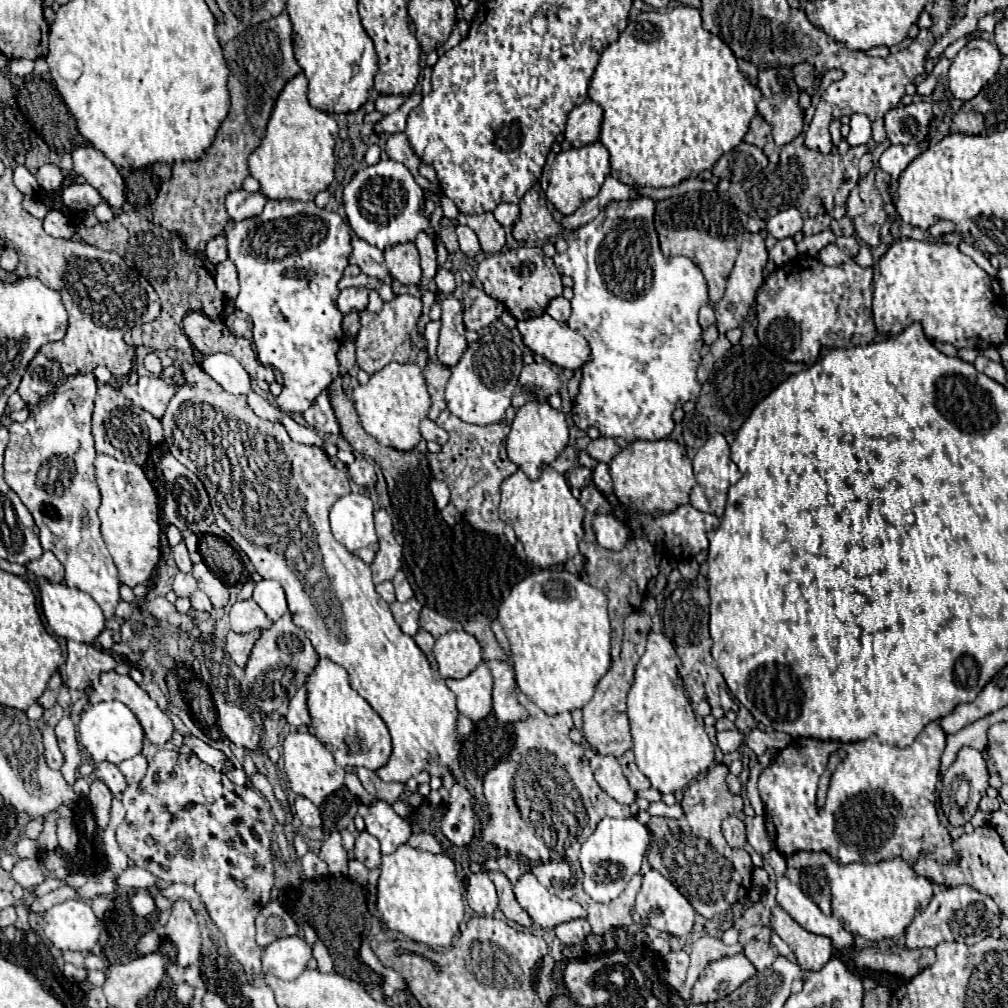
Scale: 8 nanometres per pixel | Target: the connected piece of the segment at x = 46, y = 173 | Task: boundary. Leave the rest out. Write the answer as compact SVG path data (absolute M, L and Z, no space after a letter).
M42 165L36 173L36 181L42 189L56 191L56 189L60 189L60 185L64 181L64 175L62 175L60 167L56 167L56 165Z

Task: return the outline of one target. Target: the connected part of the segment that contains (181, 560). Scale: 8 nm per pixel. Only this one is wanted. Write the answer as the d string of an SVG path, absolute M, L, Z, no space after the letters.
M184 543L176 545L176 547L172 549L172 553L174 553L174 561L176 561L178 569L184 571L184 573L188 573L188 571L192 569L192 561L190 561L190 557L188 557L188 551L186 551Z

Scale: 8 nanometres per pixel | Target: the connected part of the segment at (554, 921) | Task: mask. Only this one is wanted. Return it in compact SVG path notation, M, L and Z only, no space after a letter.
M530 871L524 873L516 881L514 895L516 895L520 907L542 929L550 929L550 927L556 927L564 921L572 921L578 917L586 917L586 913L578 901L560 899L560 897L552 895Z

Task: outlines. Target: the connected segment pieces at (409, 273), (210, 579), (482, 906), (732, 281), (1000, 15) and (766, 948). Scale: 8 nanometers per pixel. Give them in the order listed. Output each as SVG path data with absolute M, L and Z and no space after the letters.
M400 243L384 249L384 259L394 279L398 279L404 285L420 283L422 269L420 269L420 257L416 253L414 243Z
M204 563L194 565L192 575L198 581L198 587L210 597L214 609L224 609L228 605L228 587L208 571L208 567Z
M486 873L470 875L466 887L466 901L478 915L492 915L498 909L496 889Z
M746 231L744 233L744 241L742 241L742 247L740 247L740 253L738 253L738 259L734 263L734 269L728 277L728 285L726 285L726 293L724 297L714 305L714 313L716 313L716 327L718 327L718 339L710 345L710 353L704 357L704 361L700 363L700 369L698 369L698 381L704 383L706 377L708 377L708 371L710 367L714 365L716 359L720 359L728 349L730 349L730 341L726 339L726 331L734 329L734 327L740 327L744 323L744 317L746 313L750 311L752 303L754 303L754 297L756 297L756 291L758 287L762 285L764 281L764 267L766 267L766 261L768 261L768 251L766 251L766 245L764 245L764 239L760 237L760 233L750 233Z
M998 9L994 11L992 14L989 14L986 17L983 17L978 22L977 29L980 32L993 32L996 23L1001 21L1003 18L1004 18L1004 11L1001 9Z
M750 939L744 945L744 955L752 961L752 965L758 971L764 971L766 967L770 967L776 959L776 949L768 943L768 941L760 941L760 939Z

